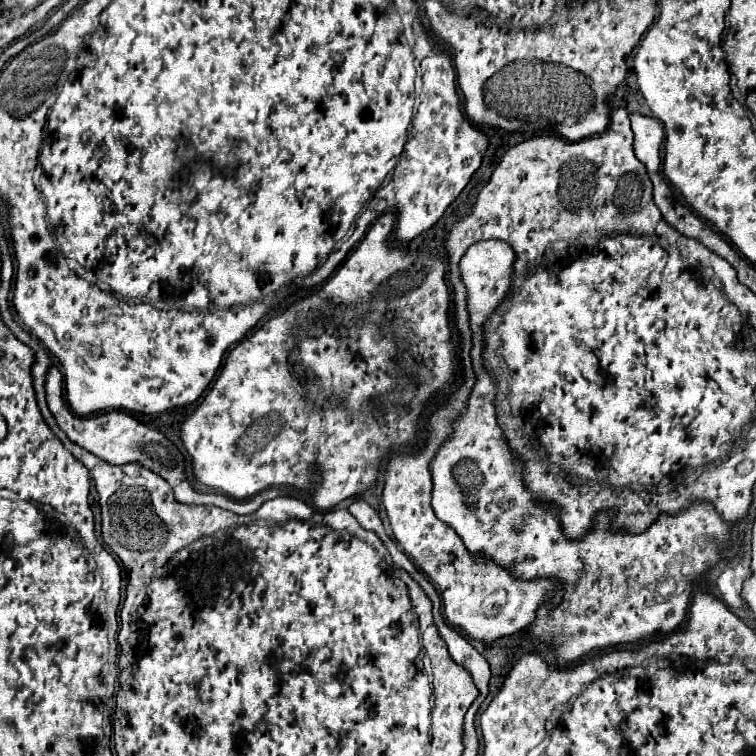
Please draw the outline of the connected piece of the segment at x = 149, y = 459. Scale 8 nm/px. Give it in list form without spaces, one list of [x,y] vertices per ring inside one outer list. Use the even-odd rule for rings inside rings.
[[[49,368],[49,376],[45,382],[45,390],[47,390],[47,404],[49,410],[53,412],[59,428],[67,434],[69,440],[73,440],[75,444],[79,444],[81,448],[85,448],[87,452],[95,454],[97,458],[109,462],[109,464],[131,464],[137,462],[147,470],[153,470],[155,474],[159,474],[163,480],[169,482],[169,486],[175,492],[175,498],[183,504],[213,504],[213,506],[221,506],[225,510],[231,510],[235,514],[251,514],[253,510],[257,510],[263,502],[283,496],[287,494],[283,488],[269,488],[269,492],[261,492],[257,496],[253,496],[253,500],[247,502],[239,502],[233,498],[227,498],[223,494],[197,494],[193,490],[193,486],[189,484],[189,480],[185,478],[185,458],[183,454],[177,450],[177,446],[173,442],[169,442],[159,430],[153,430],[141,422],[137,422],[135,418],[131,418],[129,414],[121,412],[121,410],[111,410],[111,412],[103,412],[103,414],[95,414],[95,416],[77,416],[73,414],[67,404],[63,402],[63,378],[59,368]]]

